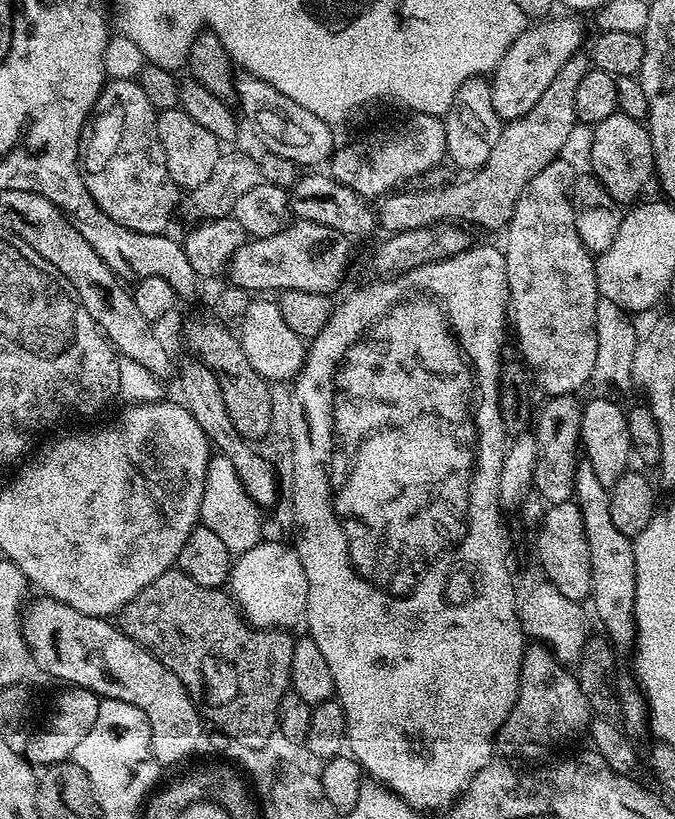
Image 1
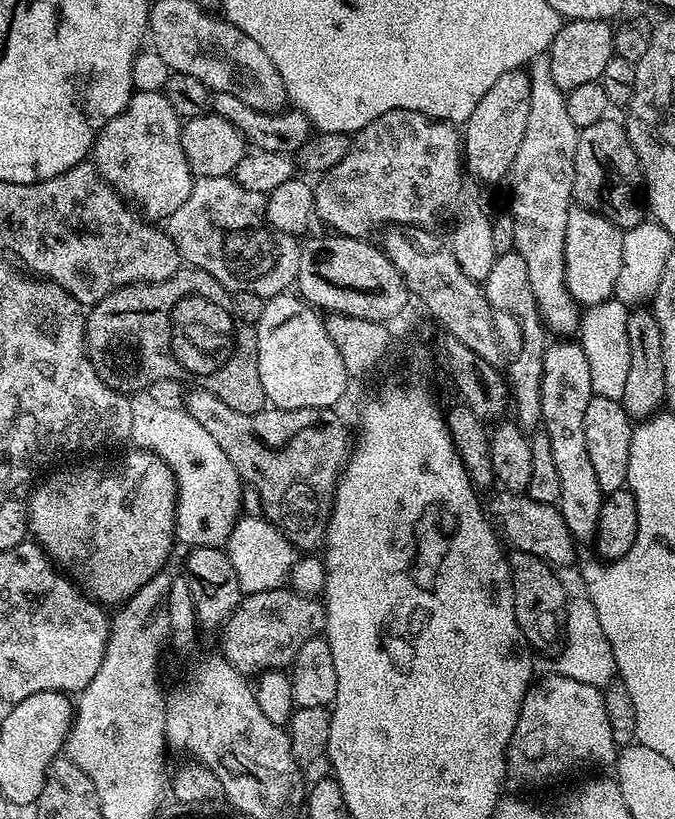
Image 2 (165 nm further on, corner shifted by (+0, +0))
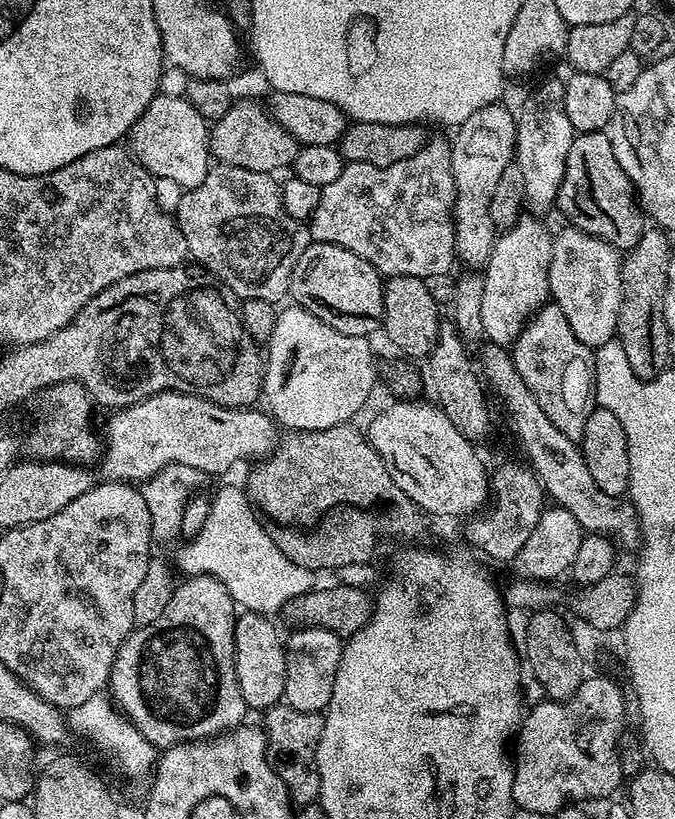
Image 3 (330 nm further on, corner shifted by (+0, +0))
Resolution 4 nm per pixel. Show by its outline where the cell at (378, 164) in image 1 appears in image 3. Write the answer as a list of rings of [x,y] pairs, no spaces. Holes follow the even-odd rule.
[[[436,136],[427,141],[418,154],[406,158],[389,168],[370,166],[366,162],[345,163],[342,174],[320,190],[318,210],[310,221],[310,236],[317,244],[337,244],[354,250],[358,258],[366,258],[381,276],[417,276],[428,280],[444,276],[457,263],[454,242],[452,207],[456,197],[451,139]]]

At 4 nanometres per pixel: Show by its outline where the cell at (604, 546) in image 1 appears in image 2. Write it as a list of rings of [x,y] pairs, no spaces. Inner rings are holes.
[[[560,338],[549,343],[542,358],[542,382],[540,397],[542,398],[542,414],[540,424],[542,430],[550,438],[550,454],[554,454],[554,470],[558,470],[558,482],[562,486],[558,505],[562,518],[570,530],[573,541],[591,541],[596,535],[598,514],[602,510],[602,502],[606,493],[598,486],[598,478],[594,475],[594,466],[586,454],[586,406],[590,406],[590,398],[594,395],[590,386],[590,362],[586,362],[586,354],[582,346],[572,338]]]

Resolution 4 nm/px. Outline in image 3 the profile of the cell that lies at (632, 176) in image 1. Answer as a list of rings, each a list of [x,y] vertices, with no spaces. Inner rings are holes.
[[[601,130],[573,135],[556,204],[564,211],[568,219],[565,221],[571,227],[581,228],[586,234],[605,240],[617,250],[627,250],[642,238],[646,230],[646,216],[632,180],[626,174],[621,157],[616,157],[616,148],[608,134]]]

